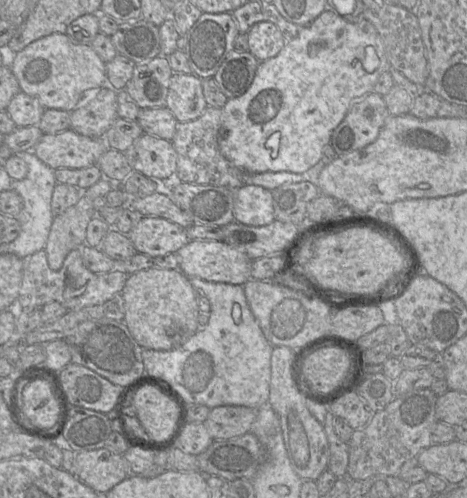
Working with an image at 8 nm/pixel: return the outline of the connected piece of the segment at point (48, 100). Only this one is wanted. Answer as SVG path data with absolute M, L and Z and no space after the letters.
M52 33L39 38L16 54L7 55L5 64L11 67L18 80L20 89L37 97L45 109L55 108L72 111L85 100L100 90L108 81L105 62L94 51L90 44L79 44L73 41L66 33Z

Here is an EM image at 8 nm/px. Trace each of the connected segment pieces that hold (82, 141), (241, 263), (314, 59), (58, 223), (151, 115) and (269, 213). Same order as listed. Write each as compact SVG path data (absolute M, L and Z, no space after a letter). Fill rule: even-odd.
M69 128L60 133L44 134L32 151L42 162L56 170L96 165L107 149L102 137L85 136Z
M189 241L176 253L179 270L187 277L233 285L251 279L253 260L223 241Z
M325 10L313 22L304 26L295 38L286 42L285 46L276 56L259 63L253 81L243 95L228 99L222 108L222 125L219 132L220 151L228 161L248 174L262 172L292 172L302 174L321 160L324 147L330 144L334 129L341 123L349 108L372 93L378 77L390 69L391 65L386 57L384 44L371 22L367 20L350 22L332 10ZM367 47L372 47L379 58L379 66L372 72L367 72L364 68L363 57L366 54Z
M102 178L95 185L86 190L82 190L82 196L74 206L55 216L44 248L47 254L49 267L52 270L58 271L62 267L65 258L72 250L79 248L82 245L86 245L85 239L87 226L91 219L95 216L93 201L99 196L106 196L114 188L114 186L115 184L113 182Z
M168 107L143 108L136 121L144 134L153 135L171 141L176 133L177 119Z
M246 184L234 193L234 222L261 227L275 220L271 191Z

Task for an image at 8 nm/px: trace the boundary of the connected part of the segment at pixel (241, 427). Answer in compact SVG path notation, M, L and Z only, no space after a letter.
M218 406L203 423L214 440L228 440L249 433L257 412L246 406Z

